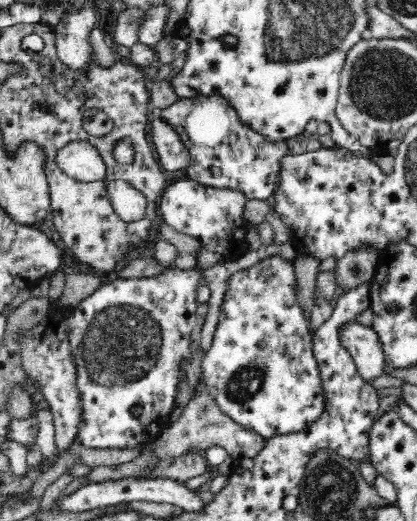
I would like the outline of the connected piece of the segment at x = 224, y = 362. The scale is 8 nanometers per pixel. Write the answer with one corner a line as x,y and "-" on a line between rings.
268,256
253,263
248,269
242,269
231,279
211,347
204,353
201,361
207,394
223,416
231,419
232,424
248,429
264,440
303,433
315,421
323,419
329,405
314,354
314,332
310,328
309,315
317,304
329,302
335,297
338,279
334,269
317,267
311,305
306,307
298,300
295,262
295,258
285,260
279,256

